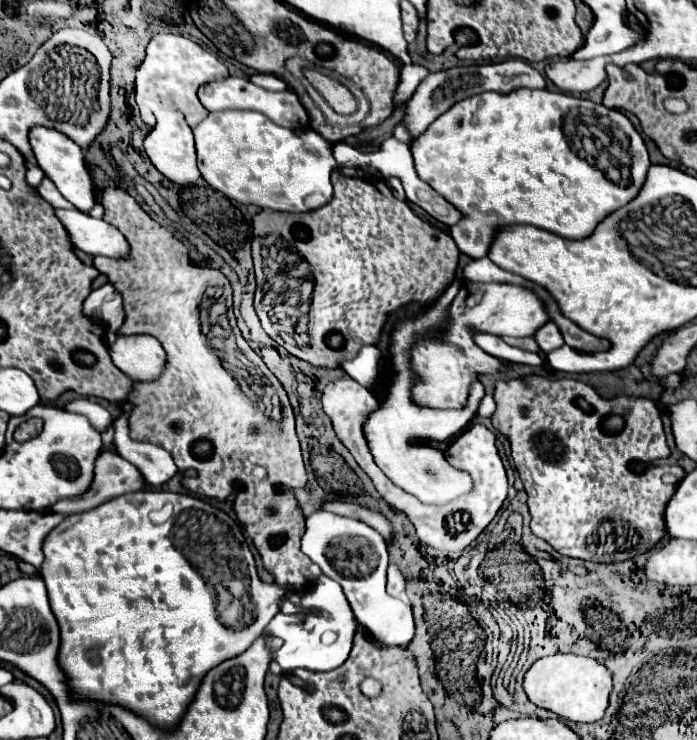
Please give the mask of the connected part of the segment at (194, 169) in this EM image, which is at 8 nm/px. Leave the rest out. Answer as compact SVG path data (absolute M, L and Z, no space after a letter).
M162 108L156 114L156 126L144 140L146 154L150 162L172 182L176 184L194 184L200 178L198 166L196 166L196 150L194 150L194 136L190 126L186 124L182 112L176 108Z

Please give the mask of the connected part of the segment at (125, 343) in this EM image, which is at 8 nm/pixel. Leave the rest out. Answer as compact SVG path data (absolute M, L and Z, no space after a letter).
M116 334L116 342L110 346L110 356L114 366L134 382L154 382L166 368L166 350L150 334Z

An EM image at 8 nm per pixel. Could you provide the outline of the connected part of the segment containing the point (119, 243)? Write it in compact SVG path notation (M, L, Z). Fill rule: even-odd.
M54 210L64 228L70 234L70 240L76 248L92 254L92 256L108 256L108 258L126 258L128 256L128 240L124 234L98 218L86 216L78 210Z

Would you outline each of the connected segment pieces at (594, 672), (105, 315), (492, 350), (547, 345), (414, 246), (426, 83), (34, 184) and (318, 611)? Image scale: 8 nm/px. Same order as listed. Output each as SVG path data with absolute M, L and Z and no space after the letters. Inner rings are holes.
M554 654L544 656L532 664L524 676L524 690L528 698L546 710L556 712L560 718L572 722L596 722L608 708L608 696L612 692L612 672L590 656L578 654Z
M108 282L100 286L98 290L90 292L90 296L84 302L84 312L102 322L106 330L118 332L118 328L124 322L124 310L122 310L122 296L120 292Z
M475 331L474 342L484 352L492 354L494 358L506 360L506 362L518 362L518 364L530 364L530 366L540 366L542 364L542 358L538 354L532 354L532 352L526 352L526 350L520 350L520 348L514 348L514 346L508 346L502 338L492 336L492 334L482 334L482 332Z
M548 320L548 324L544 324L536 330L534 340L544 354L548 354L548 352L552 352L564 344L564 340L560 340L560 332L556 332L556 324L552 324L550 320Z
M336 168L332 172L332 186L334 196L322 208L302 214L262 210L254 218L258 234L280 234L302 254L302 258L312 268L314 292L308 314L310 346L300 348L292 354L322 368L338 368L344 360L352 360L362 346L376 344L388 316L394 314L398 308L410 302L430 306L454 280L460 254L456 252L456 242L452 240L452 236L420 220L406 202L394 198L390 188L386 186L386 180L356 168ZM332 332L338 332L344 338L342 348L334 350L328 346L328 336Z
M518 58L498 62L498 64L482 64L482 66L472 64L472 66L460 66L460 68L428 74L428 78L420 82L420 88L416 88L416 92L408 100L404 122L408 124L412 138L416 138L420 132L424 132L424 128L428 128L432 120L444 114L458 100L464 100L468 96L488 92L488 90L508 94L516 88L546 88L546 80L526 60L518 60Z
M27 163L26 184L28 184L32 190L38 190L38 186L40 186L40 182L42 182L42 176L44 176L44 172L42 172L38 166L32 166L32 164Z
M320 576L314 584L308 584L306 588L298 592L290 592L288 600L296 606L306 608L308 612L296 612L296 614L284 614L278 612L272 622L268 624L266 632L272 636L282 636L284 644L278 652L274 652L274 658L284 672L306 668L306 670L334 670L348 658L352 650L352 638L356 634L358 622L354 618L354 612L342 592L342 586L334 582L328 576Z

